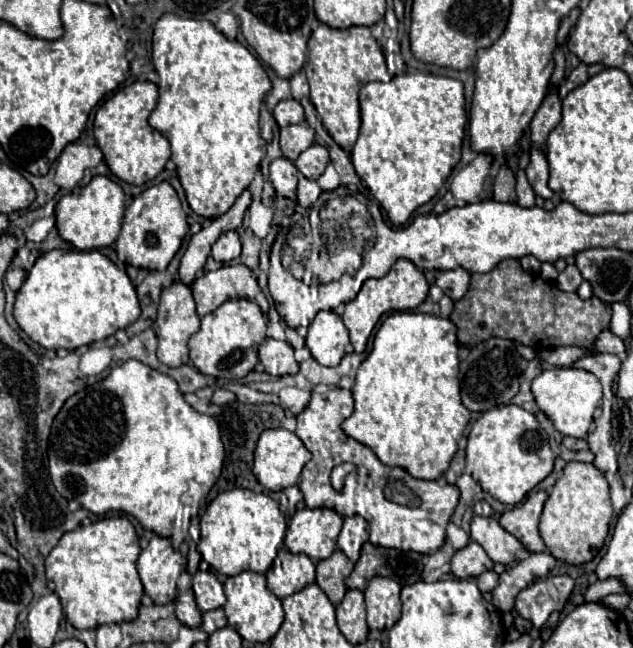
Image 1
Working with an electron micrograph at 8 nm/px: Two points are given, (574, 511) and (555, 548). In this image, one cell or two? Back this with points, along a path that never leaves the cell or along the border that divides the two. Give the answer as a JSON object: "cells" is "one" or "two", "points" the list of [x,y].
{"cells":"one","points":[[562,535]]}

